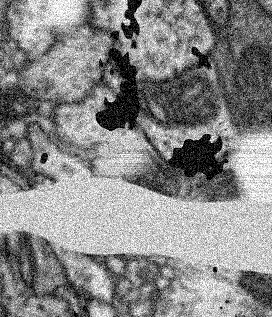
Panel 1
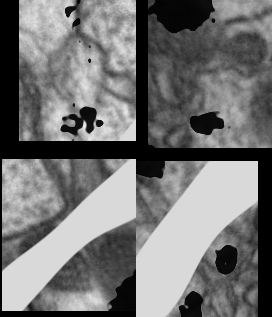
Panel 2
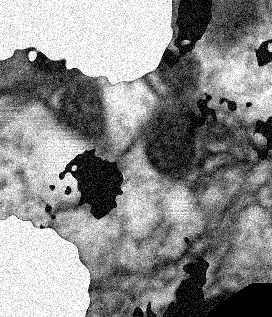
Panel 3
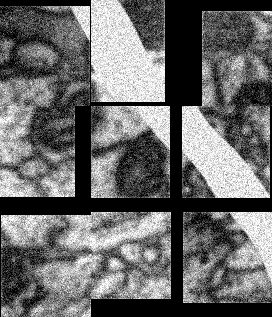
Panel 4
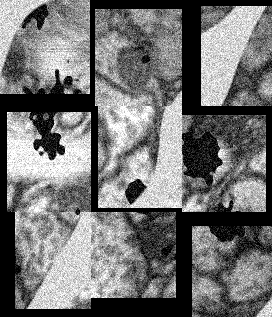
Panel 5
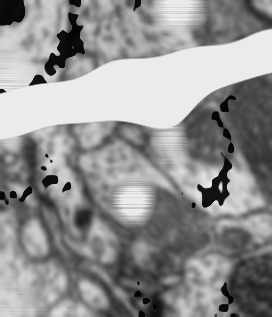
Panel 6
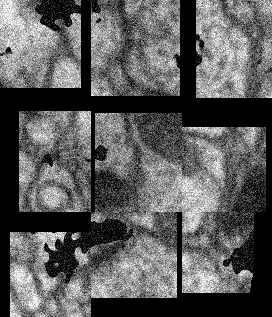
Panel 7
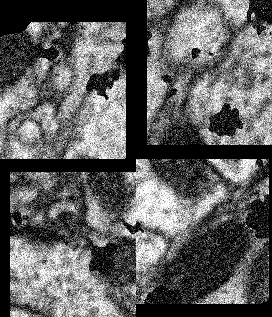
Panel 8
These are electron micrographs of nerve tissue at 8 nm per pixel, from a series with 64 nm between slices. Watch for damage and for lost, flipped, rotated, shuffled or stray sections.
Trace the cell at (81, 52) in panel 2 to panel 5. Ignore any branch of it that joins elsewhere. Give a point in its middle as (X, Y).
(252, 274)

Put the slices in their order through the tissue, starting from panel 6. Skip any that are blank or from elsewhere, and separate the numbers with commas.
6, 2, 3, 1, 4, 8, 7, 5

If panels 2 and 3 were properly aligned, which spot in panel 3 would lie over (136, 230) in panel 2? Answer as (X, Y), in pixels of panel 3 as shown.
(237, 246)

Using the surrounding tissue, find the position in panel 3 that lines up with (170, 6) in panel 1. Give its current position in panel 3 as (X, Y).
(9, 157)

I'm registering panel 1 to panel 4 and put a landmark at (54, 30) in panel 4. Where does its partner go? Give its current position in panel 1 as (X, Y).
(246, 11)

